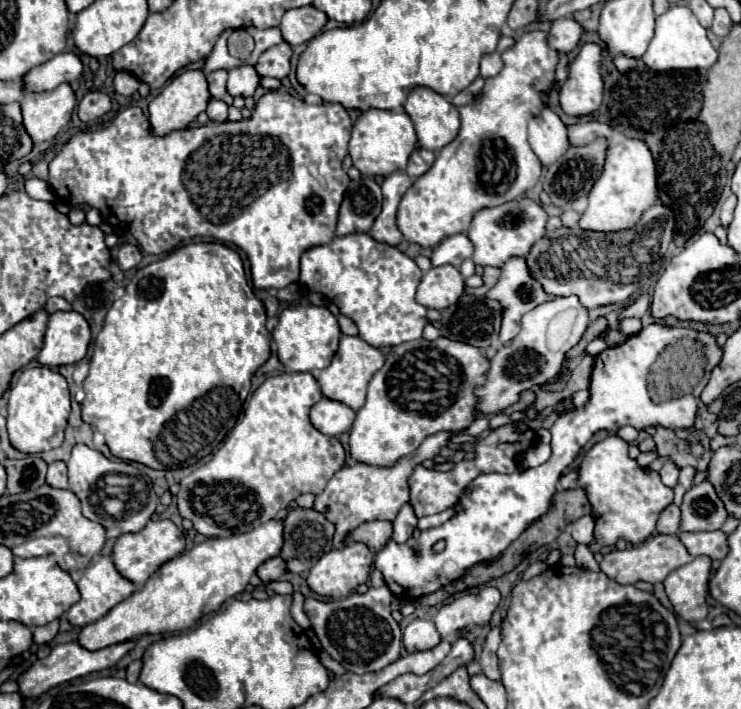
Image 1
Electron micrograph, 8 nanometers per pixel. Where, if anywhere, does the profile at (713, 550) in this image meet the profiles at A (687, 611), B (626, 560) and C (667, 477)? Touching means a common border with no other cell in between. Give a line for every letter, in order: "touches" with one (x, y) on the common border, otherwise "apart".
A: touches (705, 555)
B: touches (684, 546)
C: apart

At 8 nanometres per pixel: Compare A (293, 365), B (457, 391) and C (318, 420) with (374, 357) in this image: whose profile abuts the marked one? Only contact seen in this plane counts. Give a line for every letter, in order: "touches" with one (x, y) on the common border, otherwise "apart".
A: touches (333, 354)
B: touches (369, 382)
C: touches (341, 402)

